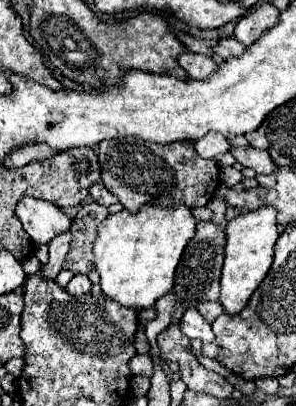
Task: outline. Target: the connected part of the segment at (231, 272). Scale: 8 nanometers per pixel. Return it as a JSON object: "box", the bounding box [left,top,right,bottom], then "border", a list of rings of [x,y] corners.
{"box":[221,207,279,315],"border":[[[261,207],[245,215],[237,215],[225,225],[225,263],[223,263],[223,275],[221,275],[221,305],[227,313],[235,315],[239,313],[257,285],[267,275],[271,263],[273,263],[273,247],[279,237],[277,233],[277,211],[273,207]]]}

